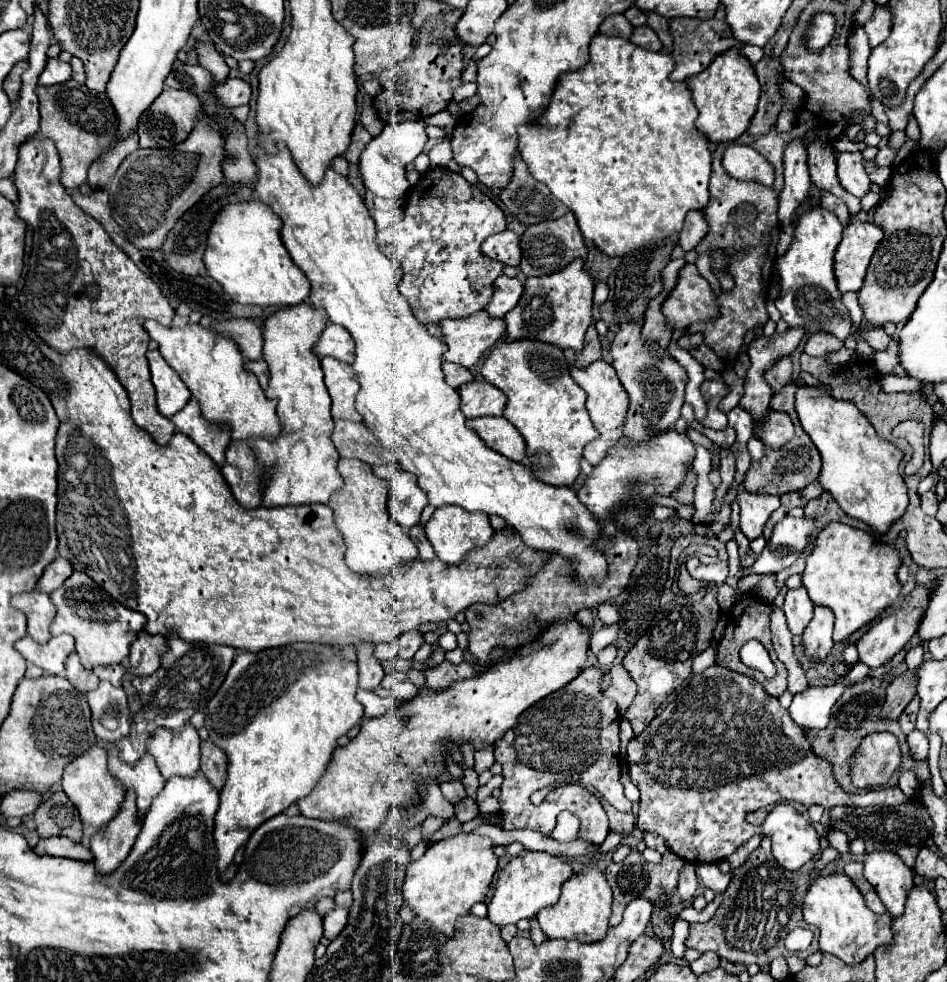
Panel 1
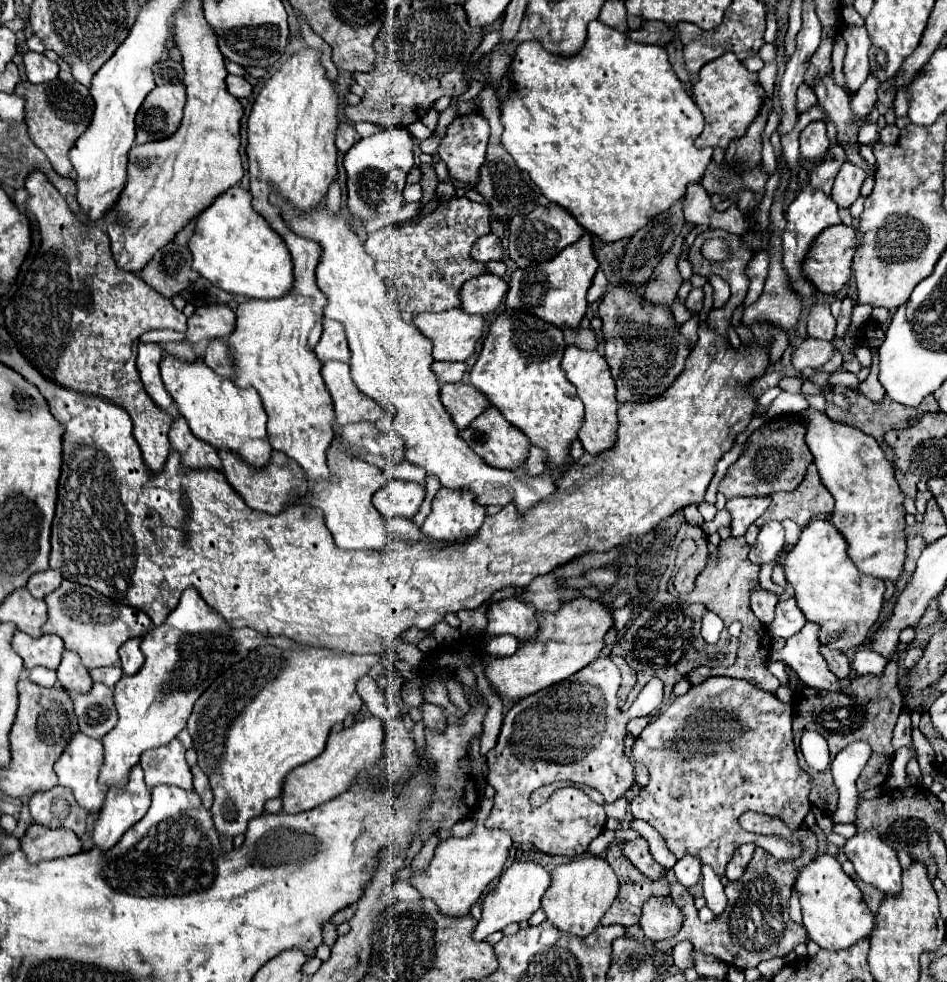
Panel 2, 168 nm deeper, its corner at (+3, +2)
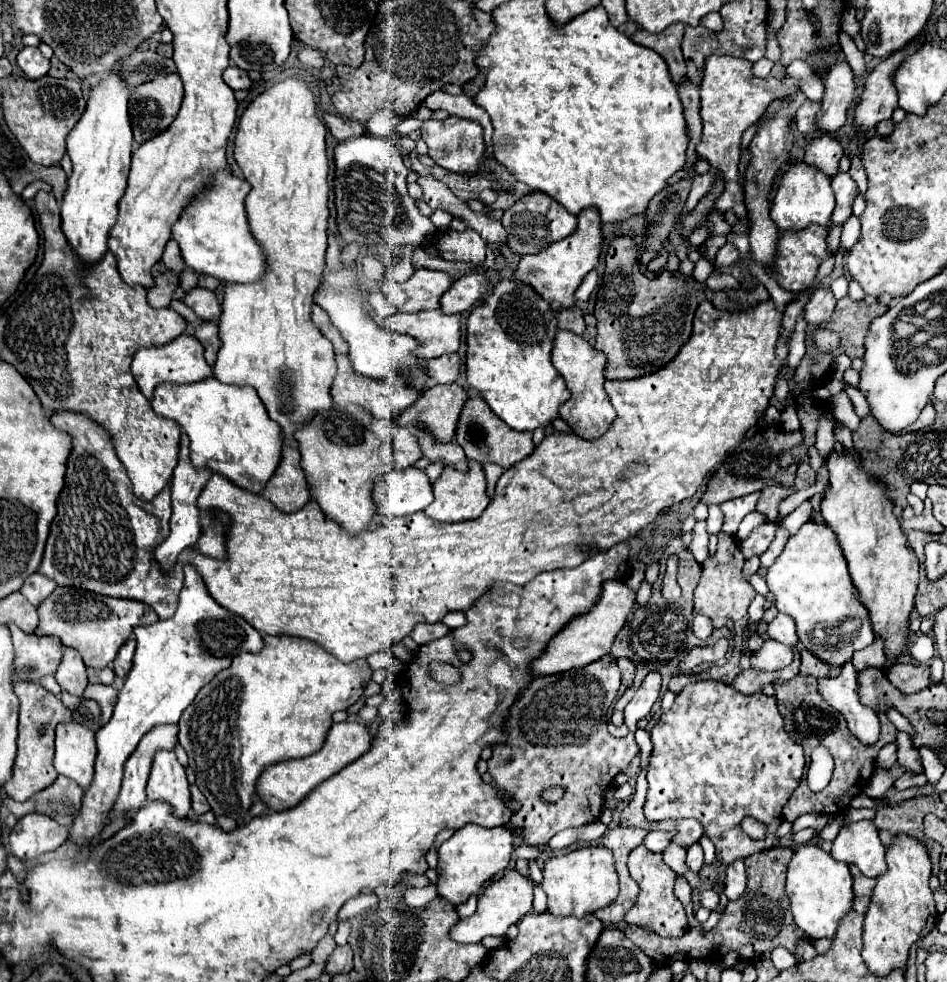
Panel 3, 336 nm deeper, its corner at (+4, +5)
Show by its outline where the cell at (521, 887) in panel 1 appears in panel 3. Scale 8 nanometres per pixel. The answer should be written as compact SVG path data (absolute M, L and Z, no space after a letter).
M506 870L504 876L496 878L486 886L482 896L478 898L478 910L470 918L462 918L452 930L450 936L458 942L470 944L470 942L480 942L484 936L504 936L508 926L516 924L520 918L532 912L532 892L534 892L534 882L520 874L518 870Z

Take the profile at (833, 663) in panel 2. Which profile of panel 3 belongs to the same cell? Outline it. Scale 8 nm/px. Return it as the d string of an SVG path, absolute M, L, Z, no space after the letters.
M802 650L802 666L800 666L800 674L810 674L814 678L834 678L842 672L842 666L834 666L834 664L826 664L824 660L820 660L818 656L810 654L808 650Z

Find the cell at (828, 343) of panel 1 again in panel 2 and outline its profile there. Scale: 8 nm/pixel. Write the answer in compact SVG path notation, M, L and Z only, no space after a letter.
M815 303L809 311L807 321L807 333L809 337L831 341L835 335L835 317L831 315L831 309L827 303Z

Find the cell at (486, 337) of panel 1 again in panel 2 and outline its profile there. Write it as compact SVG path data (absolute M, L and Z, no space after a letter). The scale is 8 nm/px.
M459 307L443 313L419 313L411 323L433 341L435 361L465 361L485 329L481 315L469 315Z

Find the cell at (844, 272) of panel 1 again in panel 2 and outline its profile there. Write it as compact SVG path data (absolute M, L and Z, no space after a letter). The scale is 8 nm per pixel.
M835 225L819 233L819 237L811 243L807 253L807 261L803 261L803 277L815 283L815 289L827 295L841 291L851 277L851 263L857 249L857 231L847 225Z

